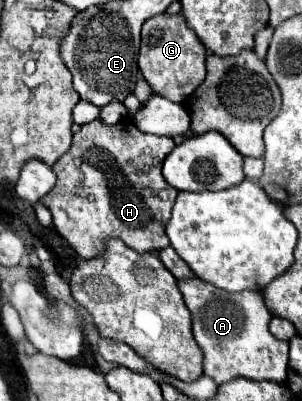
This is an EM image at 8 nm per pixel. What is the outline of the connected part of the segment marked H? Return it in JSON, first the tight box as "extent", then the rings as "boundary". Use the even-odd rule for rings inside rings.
{"extent":[40,116,178,258],"boundary":[[[130,116],[122,118],[114,126],[104,124],[102,120],[88,122],[72,136],[70,150],[52,166],[58,182],[52,188],[52,194],[46,194],[40,202],[48,206],[54,218],[54,228],[76,250],[76,254],[82,258],[94,258],[104,250],[106,238],[120,238],[136,252],[154,252],[170,244],[164,228],[178,192],[164,180],[162,164],[174,146],[172,138],[140,132]]]}

